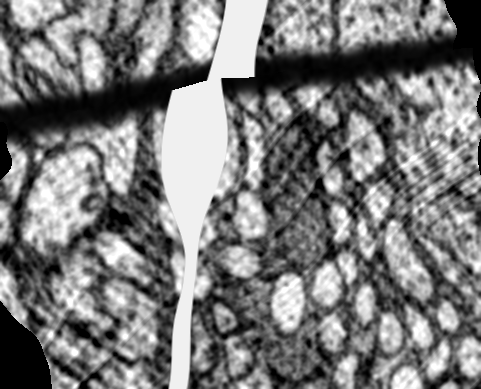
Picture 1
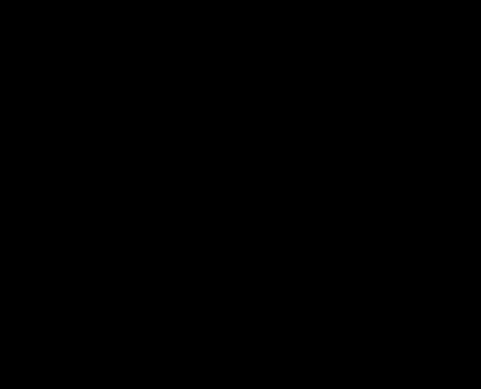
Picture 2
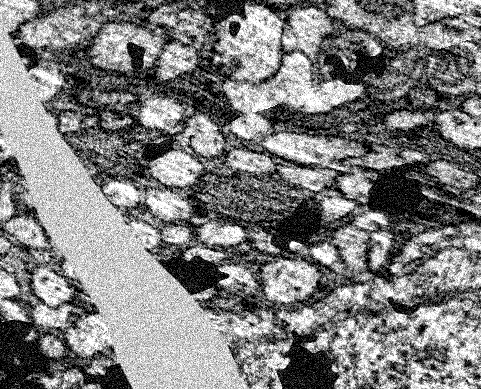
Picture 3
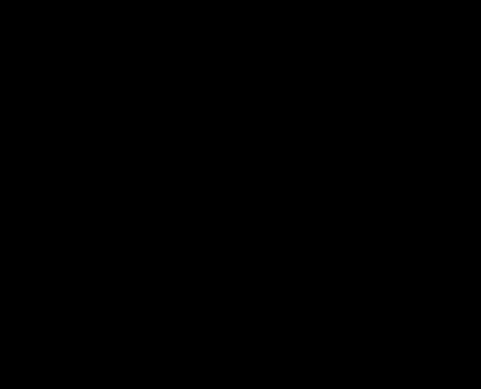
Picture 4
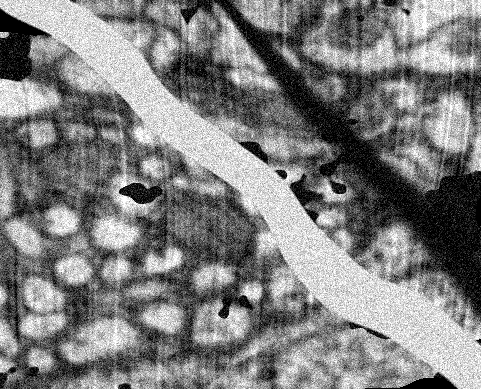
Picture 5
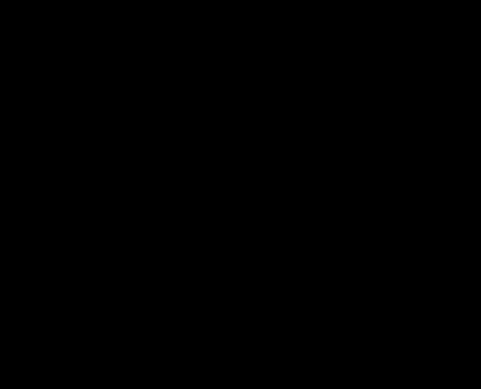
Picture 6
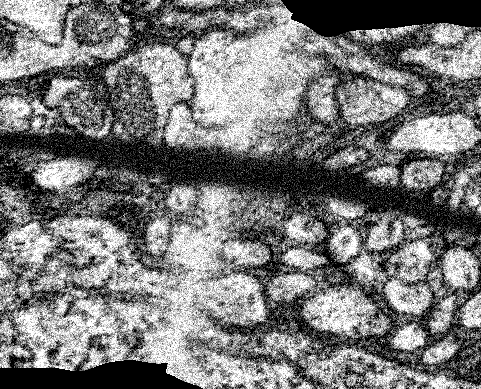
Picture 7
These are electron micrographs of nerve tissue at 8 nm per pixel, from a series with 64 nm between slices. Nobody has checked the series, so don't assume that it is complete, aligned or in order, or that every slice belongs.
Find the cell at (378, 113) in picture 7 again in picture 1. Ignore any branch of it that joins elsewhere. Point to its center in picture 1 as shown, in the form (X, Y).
(138, 337)

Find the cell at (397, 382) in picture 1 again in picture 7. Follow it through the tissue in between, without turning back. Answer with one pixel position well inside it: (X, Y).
(460, 268)

